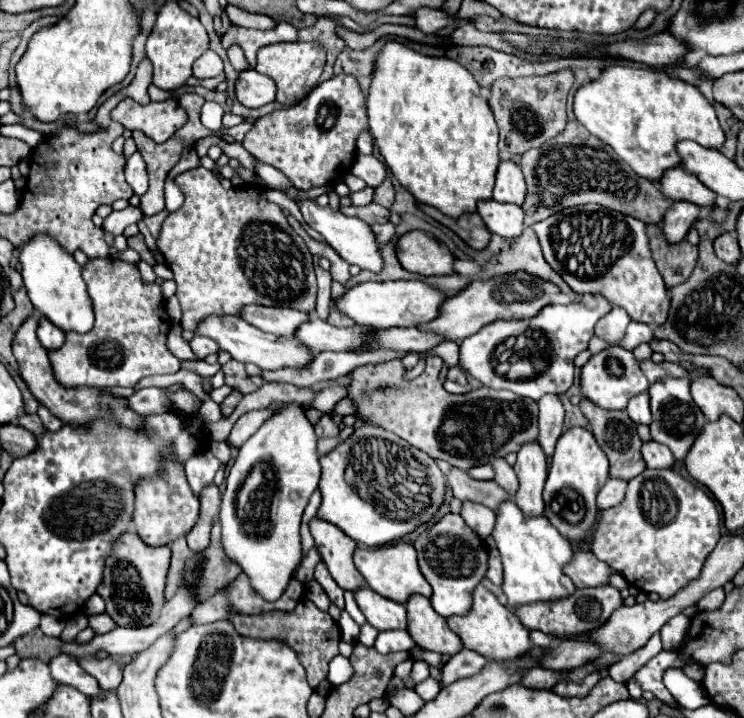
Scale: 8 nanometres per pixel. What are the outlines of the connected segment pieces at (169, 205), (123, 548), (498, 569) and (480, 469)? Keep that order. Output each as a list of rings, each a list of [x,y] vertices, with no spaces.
[[[174,181],[166,183],[166,209],[168,211],[176,211],[182,205],[182,193],[180,189],[174,185]]]
[[[128,531],[116,541],[114,553],[106,561],[98,595],[106,603],[106,613],[118,627],[148,627],[158,621],[166,605],[164,589],[170,569],[170,547],[148,547],[136,533]]]
[[[498,553],[490,555],[490,567],[488,567],[486,577],[488,577],[494,585],[500,585],[500,583],[502,583],[502,559],[500,559]]]
[[[476,465],[468,471],[468,475],[476,480],[492,480],[494,479],[494,471],[490,465]]]

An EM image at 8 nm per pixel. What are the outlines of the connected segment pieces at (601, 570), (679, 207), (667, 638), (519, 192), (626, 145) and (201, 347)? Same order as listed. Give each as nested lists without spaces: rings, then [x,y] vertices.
[[[576,551],[576,559],[568,567],[568,577],[576,583],[578,589],[606,585],[610,581],[610,575],[610,565],[596,559],[590,551]]]
[[[674,201],[664,215],[664,235],[668,243],[678,243],[686,237],[690,225],[698,219],[700,205],[688,201]]]
[[[680,613],[680,615],[672,617],[670,621],[666,621],[666,625],[664,625],[664,635],[662,635],[664,649],[674,651],[676,647],[680,647],[682,639],[684,639],[686,633],[688,633],[688,627],[690,627],[690,619],[688,619],[684,613]]]
[[[500,161],[496,171],[496,185],[494,185],[494,199],[500,203],[516,203],[522,205],[526,195],[526,183],[520,167],[514,161]]]
[[[608,65],[598,79],[576,91],[574,115],[594,137],[608,143],[622,161],[650,181],[658,181],[662,171],[680,163],[680,157],[672,153],[676,141],[692,139],[710,149],[724,143],[712,103],[694,85],[650,67]]]
[[[194,335],[192,341],[190,341],[190,347],[192,347],[192,351],[196,353],[198,359],[204,359],[204,357],[210,355],[210,353],[218,353],[218,351],[216,351],[216,343],[212,343],[212,339],[208,339],[208,337],[198,337],[198,335]]]

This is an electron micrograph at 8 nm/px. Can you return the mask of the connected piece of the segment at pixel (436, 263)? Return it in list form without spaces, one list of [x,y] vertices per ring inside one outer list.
[[[410,231],[398,239],[396,253],[406,271],[418,275],[452,275],[454,255],[428,231]]]

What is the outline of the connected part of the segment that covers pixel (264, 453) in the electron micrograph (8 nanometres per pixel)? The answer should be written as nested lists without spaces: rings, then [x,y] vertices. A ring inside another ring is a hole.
[[[284,403],[278,413],[262,423],[262,427],[240,447],[238,457],[226,477],[226,491],[220,505],[222,543],[228,557],[232,557],[250,577],[252,587],[268,601],[276,601],[292,577],[302,557],[300,547],[300,519],[312,491],[320,481],[320,463],[316,453],[318,435],[306,417],[306,407],[300,403]],[[260,467],[266,481],[250,495],[240,499],[240,491],[248,475]],[[266,483],[278,483],[276,519],[268,519]]]

